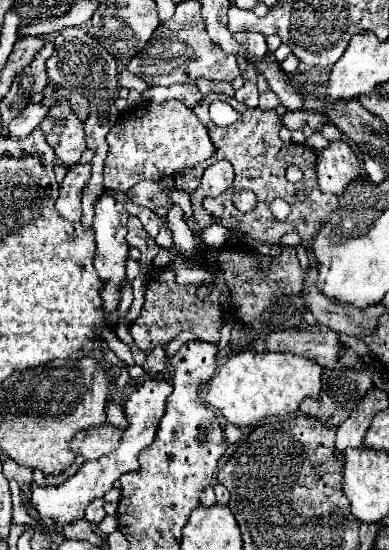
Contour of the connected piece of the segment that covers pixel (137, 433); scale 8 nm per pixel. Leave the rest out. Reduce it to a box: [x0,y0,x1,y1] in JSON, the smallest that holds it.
[29,379,171,533]

